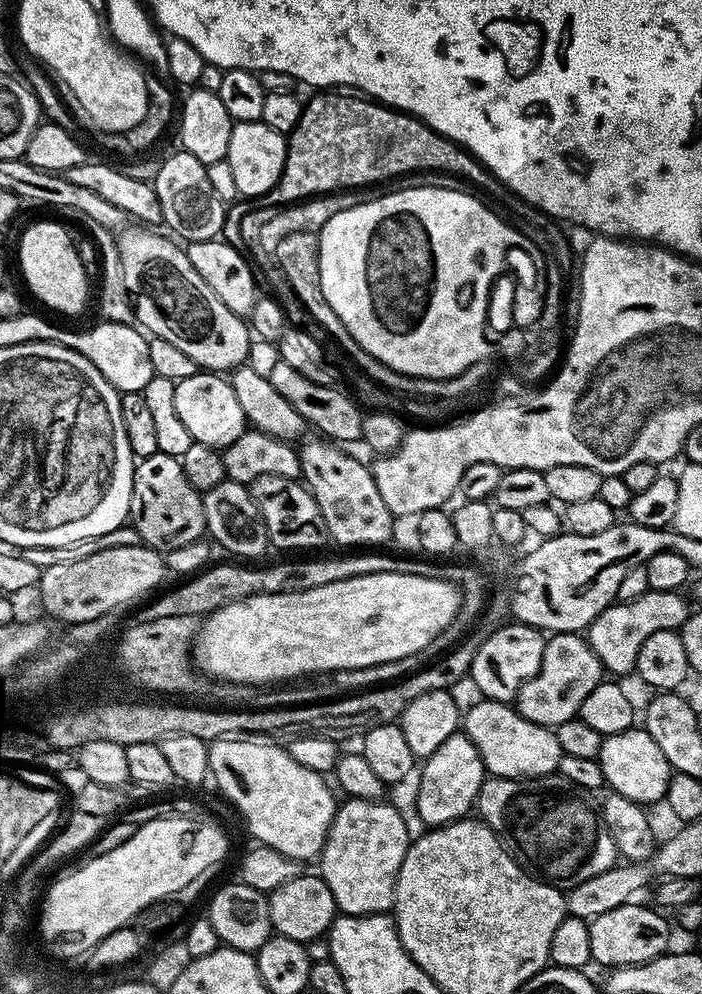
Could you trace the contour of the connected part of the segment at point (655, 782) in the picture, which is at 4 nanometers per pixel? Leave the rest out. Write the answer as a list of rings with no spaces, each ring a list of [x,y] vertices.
[[[633,726],[613,736],[605,736],[598,757],[602,766],[605,785],[611,791],[622,794],[634,802],[651,806],[655,800],[663,801],[668,795],[668,783],[674,775],[666,754],[658,750],[658,742],[650,738],[643,727]]]

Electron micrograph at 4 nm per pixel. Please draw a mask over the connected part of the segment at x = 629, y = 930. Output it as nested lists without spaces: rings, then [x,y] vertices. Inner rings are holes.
[[[629,902],[614,910],[606,910],[588,925],[592,959],[598,965],[608,964],[609,969],[627,968],[629,964],[645,964],[669,951],[668,924],[659,916],[655,907],[643,908],[637,902]]]

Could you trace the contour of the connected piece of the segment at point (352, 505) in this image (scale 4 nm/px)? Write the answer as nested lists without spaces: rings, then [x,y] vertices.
[[[327,438],[315,439],[305,439],[299,445],[300,475],[318,502],[322,518],[326,518],[329,537],[345,544],[348,550],[372,550],[387,545],[384,543],[392,536],[394,517],[378,492],[371,467],[343,452],[339,443]]]

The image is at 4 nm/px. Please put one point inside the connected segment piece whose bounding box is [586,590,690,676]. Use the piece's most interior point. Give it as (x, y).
(617, 634)

